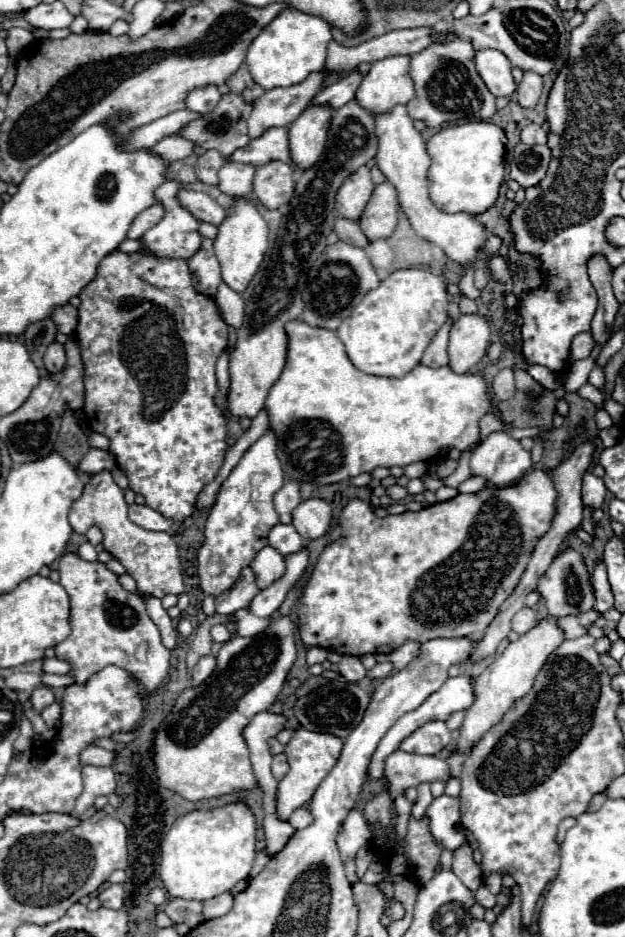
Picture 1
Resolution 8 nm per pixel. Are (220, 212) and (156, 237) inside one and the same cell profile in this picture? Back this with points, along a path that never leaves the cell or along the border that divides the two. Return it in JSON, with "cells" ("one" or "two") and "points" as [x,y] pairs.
{"cells":"two","points":[[180,188],[178,197],[182,207],[188,209],[201,222]]}

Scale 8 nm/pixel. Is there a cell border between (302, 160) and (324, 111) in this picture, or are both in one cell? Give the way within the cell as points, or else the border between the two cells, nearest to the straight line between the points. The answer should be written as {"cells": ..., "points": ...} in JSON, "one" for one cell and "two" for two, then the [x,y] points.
{"cells":"one","points":[[301,142],[306,120]]}

